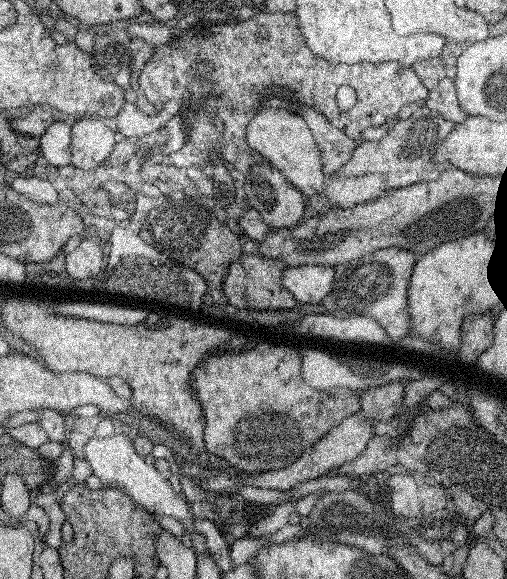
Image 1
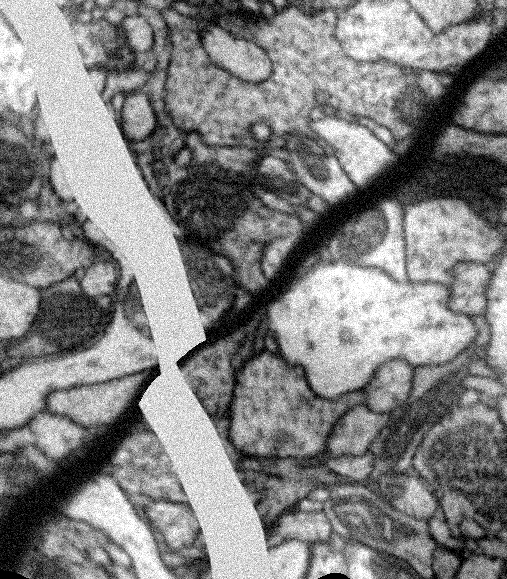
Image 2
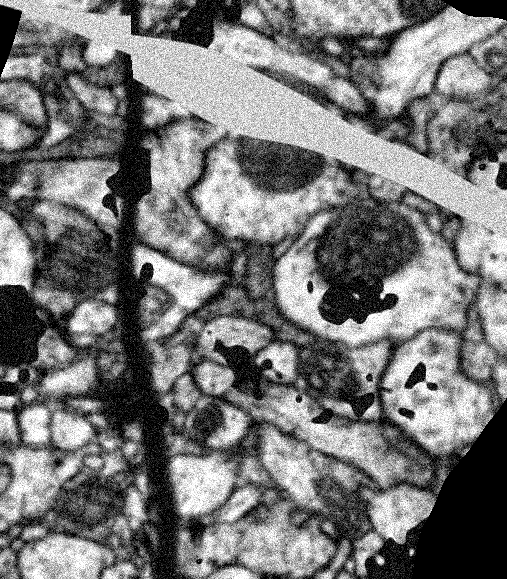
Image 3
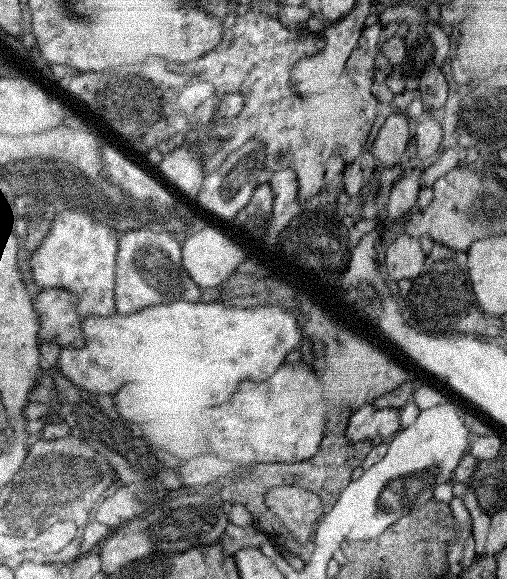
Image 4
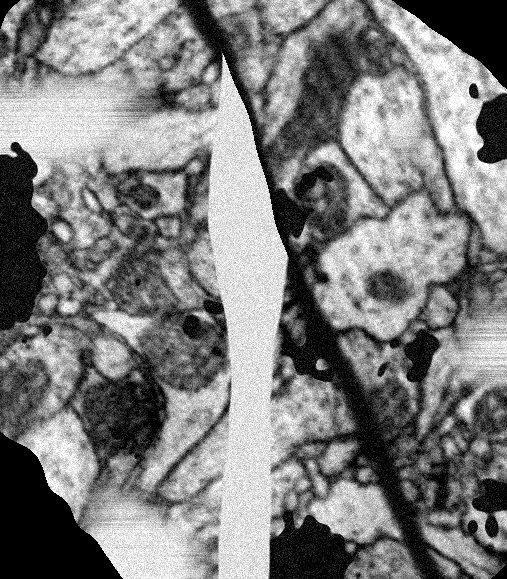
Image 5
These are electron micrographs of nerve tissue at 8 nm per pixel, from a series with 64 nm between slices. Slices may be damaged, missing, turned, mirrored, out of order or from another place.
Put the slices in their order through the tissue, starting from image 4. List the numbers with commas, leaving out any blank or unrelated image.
4, 2, 5, 1, 3

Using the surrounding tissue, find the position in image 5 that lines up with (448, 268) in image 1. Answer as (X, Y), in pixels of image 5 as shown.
(365, 119)

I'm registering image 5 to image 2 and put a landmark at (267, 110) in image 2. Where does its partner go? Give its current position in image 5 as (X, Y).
(80, 189)

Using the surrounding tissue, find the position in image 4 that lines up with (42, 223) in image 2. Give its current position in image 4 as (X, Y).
(455, 173)

